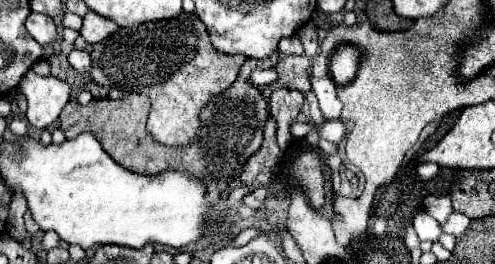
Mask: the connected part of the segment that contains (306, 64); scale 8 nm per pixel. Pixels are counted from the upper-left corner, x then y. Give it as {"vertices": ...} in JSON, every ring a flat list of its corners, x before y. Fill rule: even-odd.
{"vertices":[[306,55,300,57,284,57,278,61,278,71,280,71,280,81,290,87,290,89,298,89,302,93,306,93,310,89,310,77,308,77,308,69,312,67,312,59]]}

